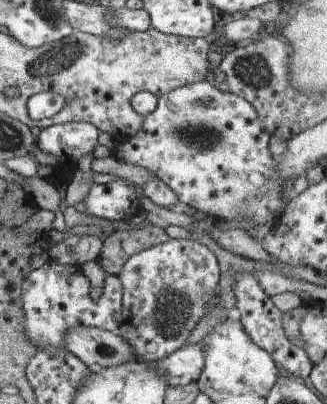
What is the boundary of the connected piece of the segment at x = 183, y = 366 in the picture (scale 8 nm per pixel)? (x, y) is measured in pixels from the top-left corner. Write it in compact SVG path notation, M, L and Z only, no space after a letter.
M204 340L192 345L185 344L166 359L158 360L158 373L166 379L168 386L186 386L197 382L204 368Z

